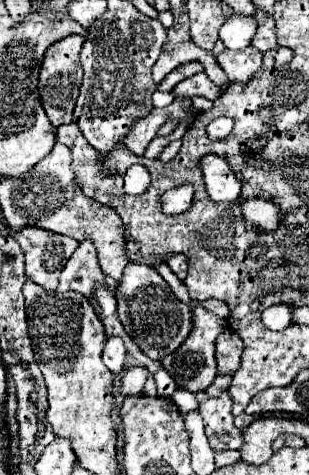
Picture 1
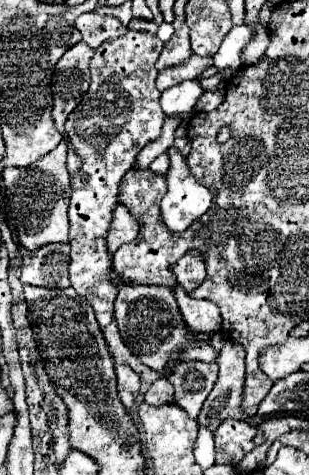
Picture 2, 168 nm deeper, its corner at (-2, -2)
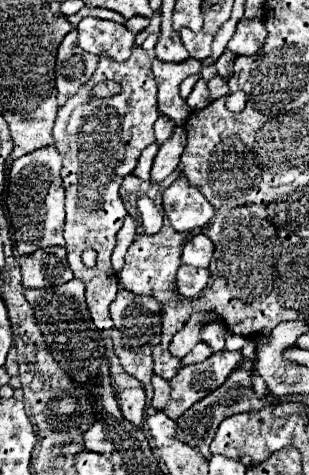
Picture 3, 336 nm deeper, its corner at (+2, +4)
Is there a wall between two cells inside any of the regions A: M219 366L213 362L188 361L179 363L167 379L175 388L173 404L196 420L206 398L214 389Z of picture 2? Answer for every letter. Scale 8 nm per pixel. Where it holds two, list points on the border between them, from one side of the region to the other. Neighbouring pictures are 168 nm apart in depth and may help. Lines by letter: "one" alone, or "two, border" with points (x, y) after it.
A: one

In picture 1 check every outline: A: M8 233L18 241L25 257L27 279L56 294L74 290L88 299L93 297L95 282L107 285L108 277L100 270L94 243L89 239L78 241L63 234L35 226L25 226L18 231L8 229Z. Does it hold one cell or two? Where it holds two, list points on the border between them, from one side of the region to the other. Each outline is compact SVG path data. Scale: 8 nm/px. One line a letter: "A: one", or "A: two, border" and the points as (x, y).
A: two, border (80, 241), (59, 273), (56, 292)

